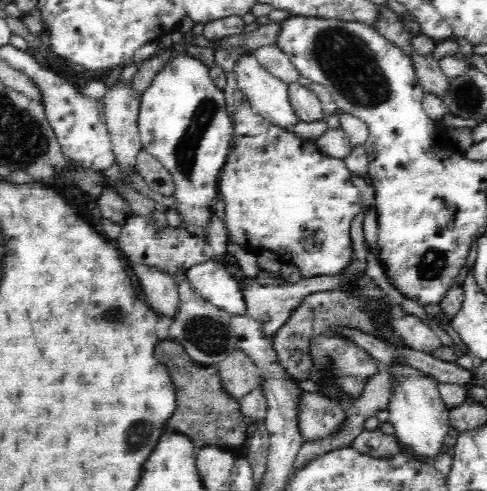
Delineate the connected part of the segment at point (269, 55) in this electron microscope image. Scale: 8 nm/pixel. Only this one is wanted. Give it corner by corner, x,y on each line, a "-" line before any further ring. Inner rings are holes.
276,44
257,48
254,55
262,68
274,78
285,82
287,85
294,84
298,80
299,73
297,69

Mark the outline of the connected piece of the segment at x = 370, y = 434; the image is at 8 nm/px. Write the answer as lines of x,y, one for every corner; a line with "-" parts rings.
364,429
354,440
352,446
362,454
383,459
402,452
393,435
382,433
379,429

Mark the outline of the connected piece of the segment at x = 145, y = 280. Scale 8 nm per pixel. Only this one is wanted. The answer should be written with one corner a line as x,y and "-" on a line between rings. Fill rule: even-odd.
131,264
146,295
145,303
159,316
175,317
179,309
178,284
173,277
149,266

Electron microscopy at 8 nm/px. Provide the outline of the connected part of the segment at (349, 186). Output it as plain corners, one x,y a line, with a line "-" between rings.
246,98
237,103
234,130
236,144
219,182
225,204
222,221
226,229
226,249
220,256
220,262
239,284
243,294
247,278
234,254
228,251
229,246
238,246
253,253
257,250
274,252
280,257
281,265
297,266
303,279
323,275
337,278
353,263
349,232
354,217
363,210
359,188
350,181
350,171
344,159
332,158
320,151
306,152
300,135
270,124
269,120
253,111

